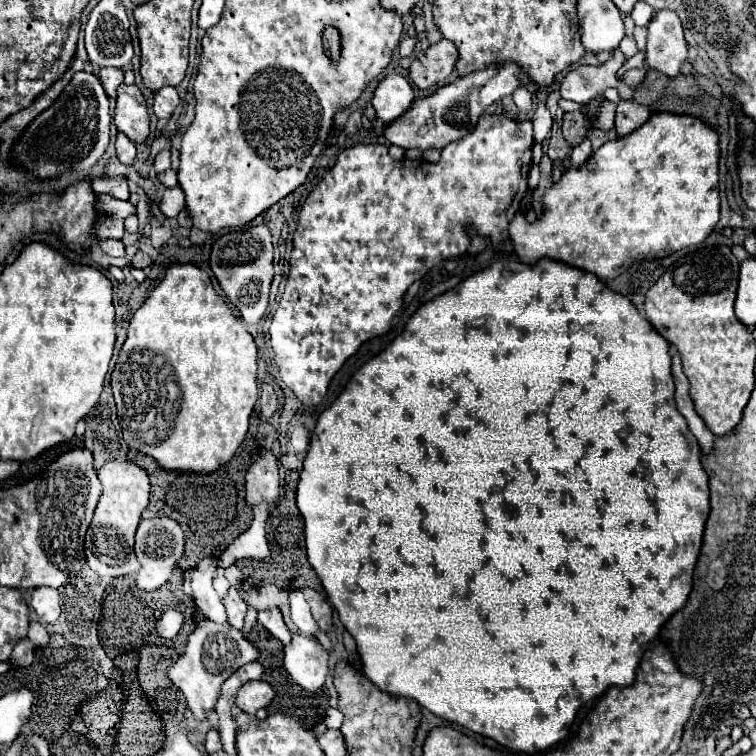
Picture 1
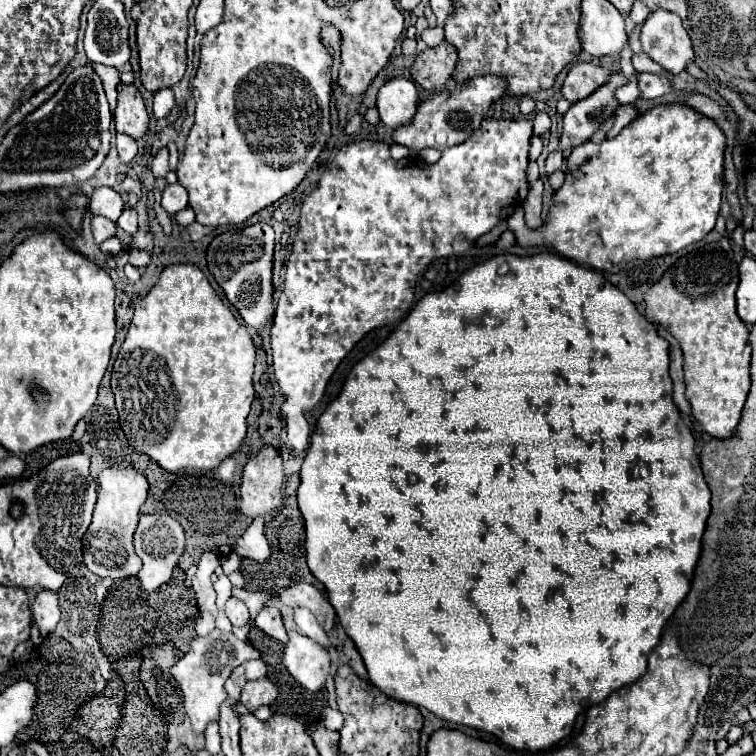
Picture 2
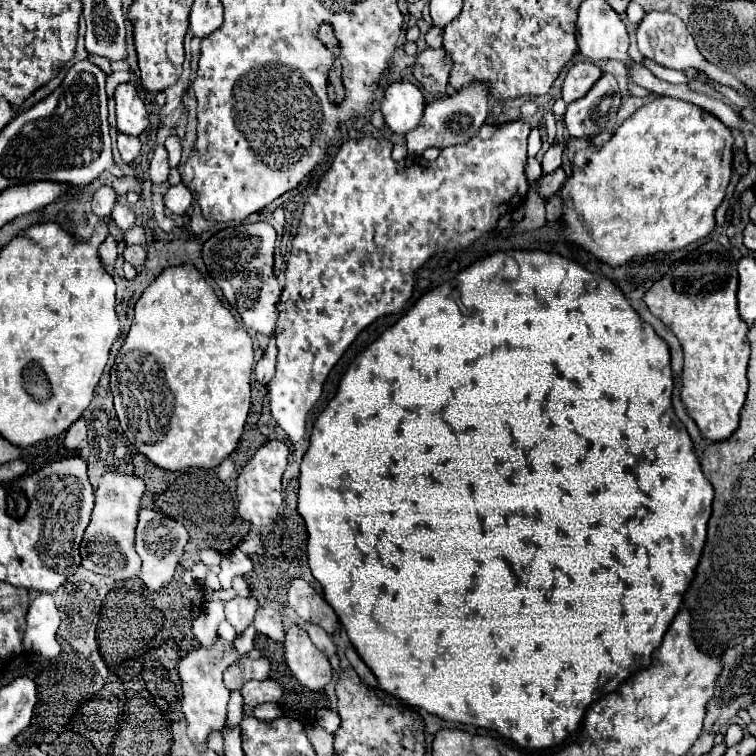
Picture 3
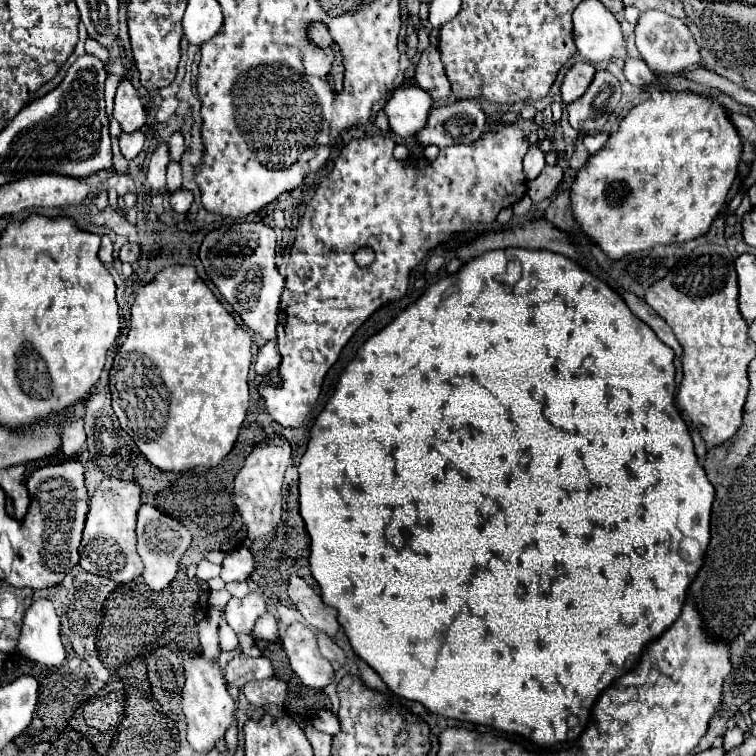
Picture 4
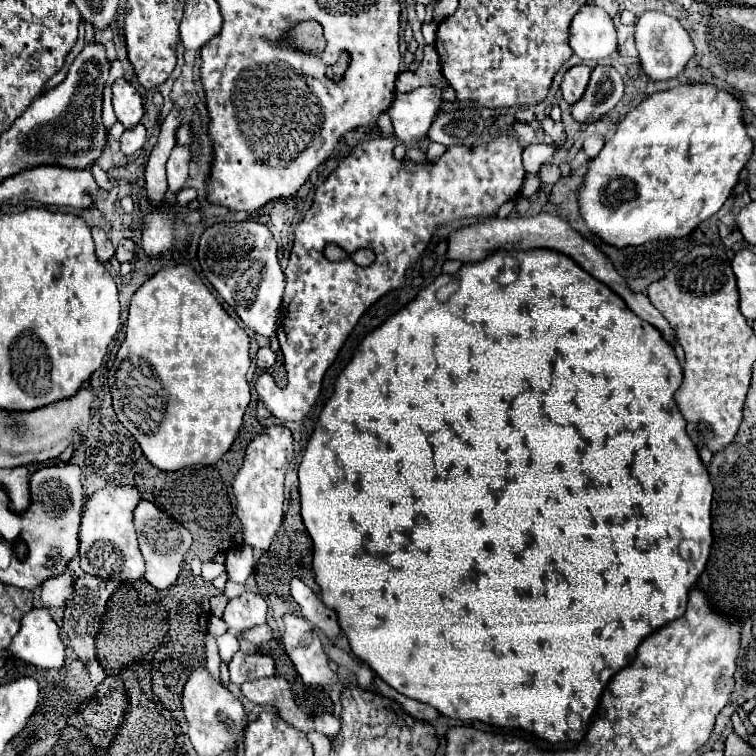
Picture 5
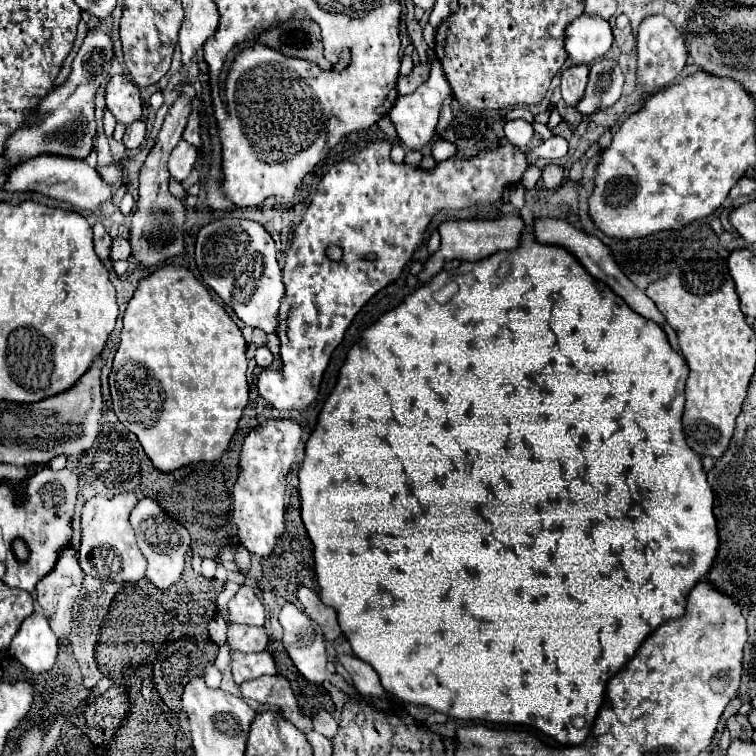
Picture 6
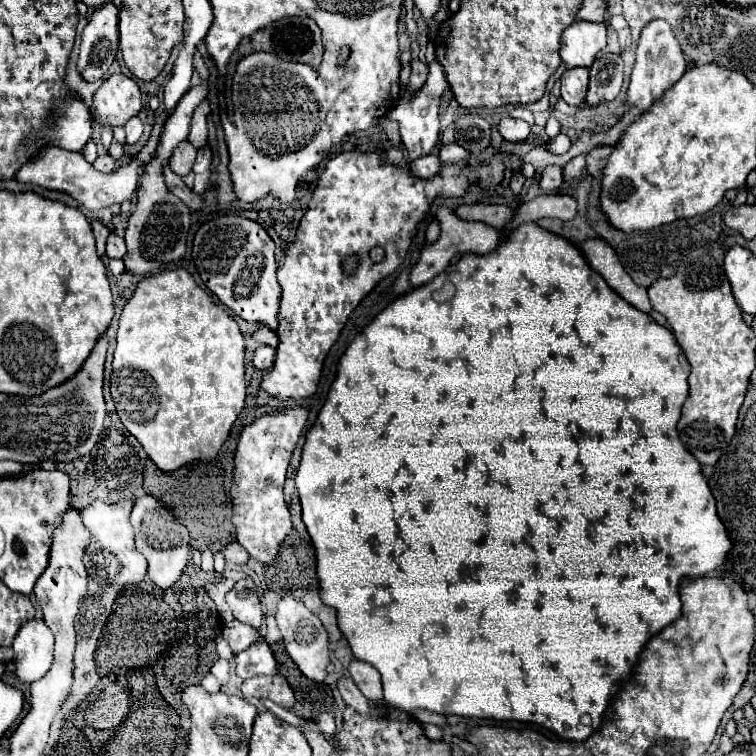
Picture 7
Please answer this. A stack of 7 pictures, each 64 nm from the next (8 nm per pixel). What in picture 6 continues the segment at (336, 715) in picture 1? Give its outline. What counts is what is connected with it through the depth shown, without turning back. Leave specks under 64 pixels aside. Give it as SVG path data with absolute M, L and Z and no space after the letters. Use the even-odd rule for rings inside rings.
M320 712L318 716L314 716L314 730L324 734L326 738L332 738L336 734L336 730L338 730L338 724L328 712Z

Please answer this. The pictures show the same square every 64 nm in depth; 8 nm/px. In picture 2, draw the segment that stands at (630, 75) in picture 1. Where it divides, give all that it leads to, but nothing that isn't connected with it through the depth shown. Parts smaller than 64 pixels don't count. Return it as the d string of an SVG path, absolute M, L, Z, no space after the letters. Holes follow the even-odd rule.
M612 74L612 78L594 90L584 102L574 102L568 114L564 114L564 132L560 138L562 148L570 150L584 144L618 108L616 88L626 84L622 74Z

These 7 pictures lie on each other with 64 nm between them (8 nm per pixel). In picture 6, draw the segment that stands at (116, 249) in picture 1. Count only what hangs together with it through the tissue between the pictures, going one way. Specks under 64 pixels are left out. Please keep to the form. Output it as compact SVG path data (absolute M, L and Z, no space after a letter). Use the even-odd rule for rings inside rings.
M96 224L94 226L94 248L96 248L96 254L100 256L100 260L108 258L108 254L110 254L110 242L112 242L112 238L104 230L104 226Z

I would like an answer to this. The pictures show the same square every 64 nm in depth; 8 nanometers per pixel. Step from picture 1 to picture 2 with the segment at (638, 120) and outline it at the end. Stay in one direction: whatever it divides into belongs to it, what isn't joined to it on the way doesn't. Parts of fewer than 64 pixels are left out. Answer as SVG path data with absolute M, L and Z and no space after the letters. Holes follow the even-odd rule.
M634 104L619 105L615 111L616 121L612 129L608 132L606 138L611 139L616 137L624 126L627 126L634 118L641 114L642 110L637 108Z

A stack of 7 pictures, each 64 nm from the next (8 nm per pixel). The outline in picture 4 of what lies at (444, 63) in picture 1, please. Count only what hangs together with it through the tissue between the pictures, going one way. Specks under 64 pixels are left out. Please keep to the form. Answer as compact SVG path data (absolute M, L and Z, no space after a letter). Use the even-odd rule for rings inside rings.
M429 45L424 52L422 52L422 58L416 66L416 74L412 80L406 80L402 82L402 86L420 86L420 88L426 88L432 98L436 100L446 100L450 98L452 94L452 88L450 88L450 82L444 74L444 66L442 66L440 52L438 48L433 45Z

